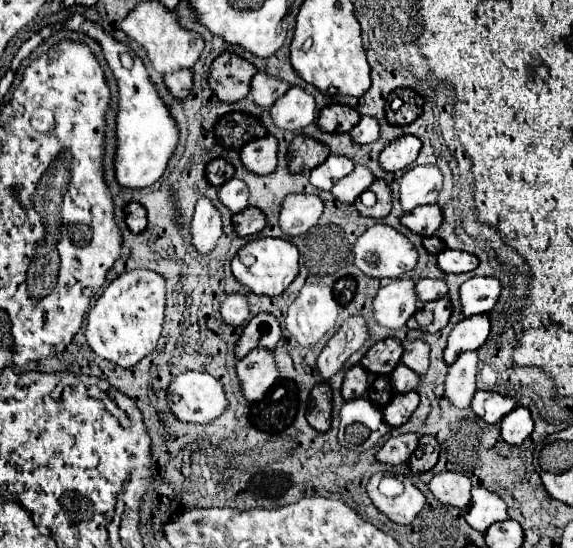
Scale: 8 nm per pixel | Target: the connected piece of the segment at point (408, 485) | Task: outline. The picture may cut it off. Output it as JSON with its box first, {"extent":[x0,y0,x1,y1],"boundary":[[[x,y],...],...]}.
{"extent":[367,472,427,524],"boundary":[[[381,472],[373,474],[369,484],[367,484],[367,494],[371,496],[373,504],[389,516],[393,522],[399,524],[411,524],[413,518],[421,512],[425,506],[427,498],[425,494],[411,482],[411,478],[405,478],[405,492],[399,496],[383,496],[379,492],[379,482],[381,482]]]}

